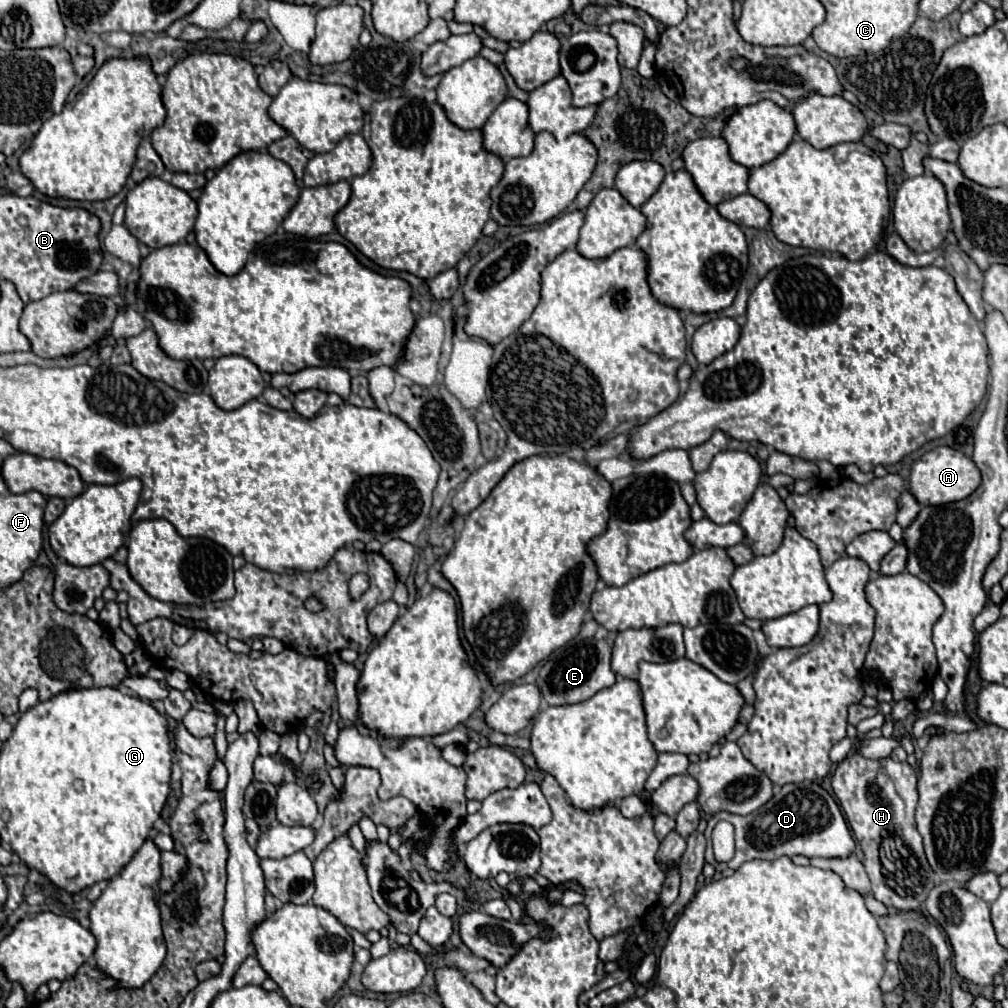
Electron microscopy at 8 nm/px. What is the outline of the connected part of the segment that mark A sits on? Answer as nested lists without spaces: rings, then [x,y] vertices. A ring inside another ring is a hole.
[[[936,447],[928,453],[924,453],[910,469],[910,493],[914,499],[928,507],[928,505],[948,505],[954,501],[962,501],[968,495],[976,491],[980,485],[980,471],[974,465],[972,459],[968,459],[964,453],[950,449],[950,447]]]

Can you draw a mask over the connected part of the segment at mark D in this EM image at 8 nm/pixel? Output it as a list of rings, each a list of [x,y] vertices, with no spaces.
[[[806,781],[806,783],[790,783],[776,791],[774,799],[766,803],[766,807],[760,807],[758,811],[740,817],[740,815],[730,815],[720,811],[718,815],[712,815],[708,819],[708,827],[704,831],[708,839],[708,849],[706,849],[706,861],[716,869],[722,871],[722,865],[714,861],[712,857],[712,843],[710,843],[710,833],[718,821],[730,821],[736,829],[736,855],[732,861],[726,863],[726,867],[738,869],[742,863],[752,861],[752,859],[778,859],[782,855],[794,857],[794,855],[804,855],[804,857],[822,857],[822,859],[834,859],[834,857],[850,857],[854,855],[856,843],[852,839],[852,833],[840,813],[838,803],[834,797],[824,791],[818,783]]]

